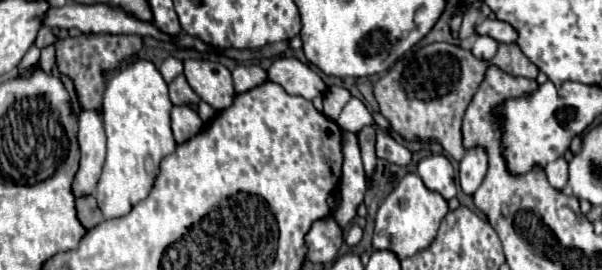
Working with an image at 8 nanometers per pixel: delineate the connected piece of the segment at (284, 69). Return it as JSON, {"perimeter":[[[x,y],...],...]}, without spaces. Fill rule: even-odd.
{"perimeter":[[[279,58],[267,70],[269,80],[281,84],[289,94],[301,94],[303,98],[315,98],[325,92],[323,80],[297,58]]]}

